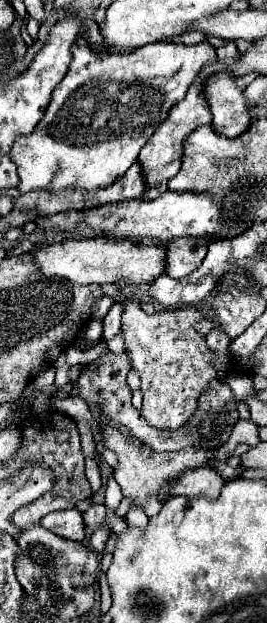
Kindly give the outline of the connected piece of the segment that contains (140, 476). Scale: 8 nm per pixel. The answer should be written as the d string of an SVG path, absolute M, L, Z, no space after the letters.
M103 422L103 442L107 448L111 448L117 456L119 456L119 466L115 468L115 478L121 486L121 492L127 500L131 500L131 504L143 508L147 498L153 494L157 496L171 480L179 478L185 470L193 470L193 468L201 468L205 466L215 450L201 450L201 448L187 448L187 450L179 450L179 452L161 452L161 454L153 454L151 458L143 458L141 456L141 450L137 444L133 444L131 440L127 440L123 436L121 430L115 428L115 424L111 422Z

